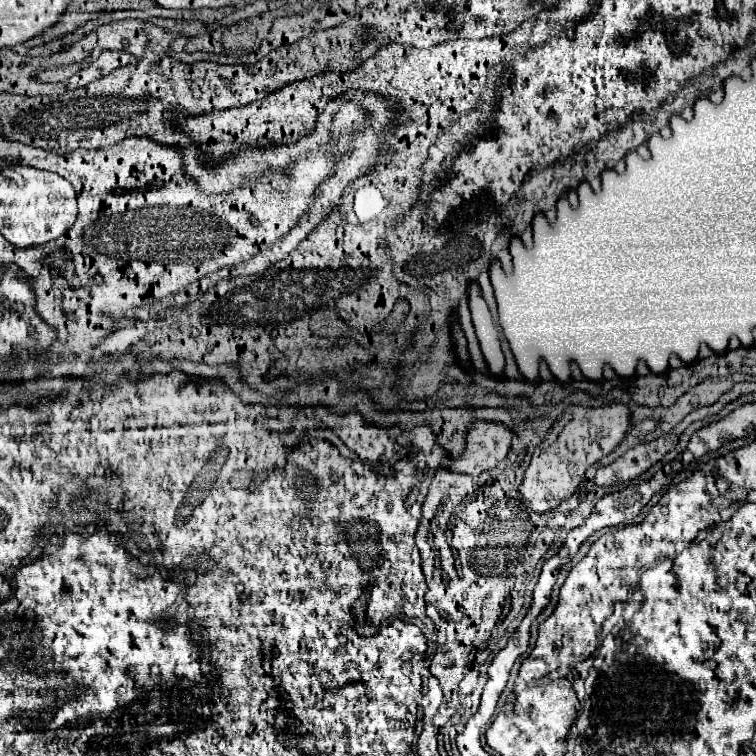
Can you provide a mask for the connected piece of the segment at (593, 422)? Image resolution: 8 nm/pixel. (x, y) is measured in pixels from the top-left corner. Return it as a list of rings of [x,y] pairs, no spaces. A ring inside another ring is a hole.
[[[607,404],[603,408],[583,408],[573,406],[569,412],[569,420],[559,430],[553,444],[533,454],[531,466],[525,472],[525,480],[521,484],[521,494],[531,502],[531,508],[537,514],[543,514],[555,508],[561,500],[573,496],[575,488],[583,480],[585,470],[607,456],[615,446],[625,438],[625,430],[629,426],[629,410],[623,404]]]

